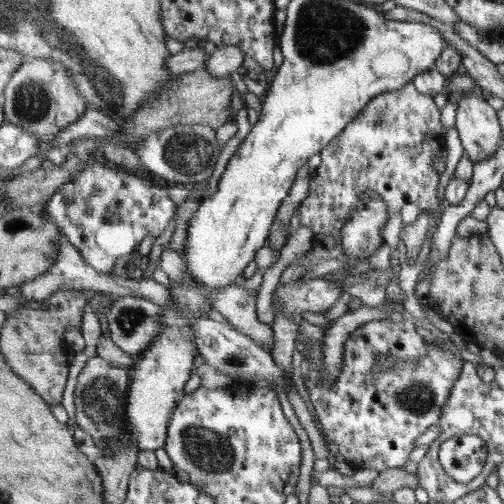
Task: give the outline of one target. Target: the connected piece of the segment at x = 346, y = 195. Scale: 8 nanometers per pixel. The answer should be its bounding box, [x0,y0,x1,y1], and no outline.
[296,83,447,247]

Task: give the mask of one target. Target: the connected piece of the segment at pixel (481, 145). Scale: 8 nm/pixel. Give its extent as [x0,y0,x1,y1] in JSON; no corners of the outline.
[455,94,501,164]

